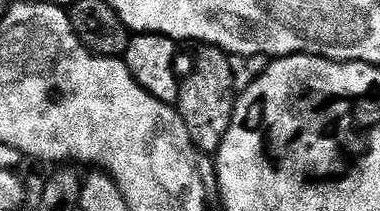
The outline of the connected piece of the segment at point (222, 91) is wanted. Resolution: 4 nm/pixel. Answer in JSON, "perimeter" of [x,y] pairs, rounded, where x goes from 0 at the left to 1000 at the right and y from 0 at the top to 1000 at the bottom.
{"perimeter":[[[534,209],[516,237],[524,242],[513,256],[513,318],[495,370],[479,374],[471,417],[466,517],[516,716],[534,739],[566,739],[574,735],[592,664],[592,626],[603,626],[603,588],[613,569],[624,479],[624,336],[608,318],[611,280],[566,218]]]}

